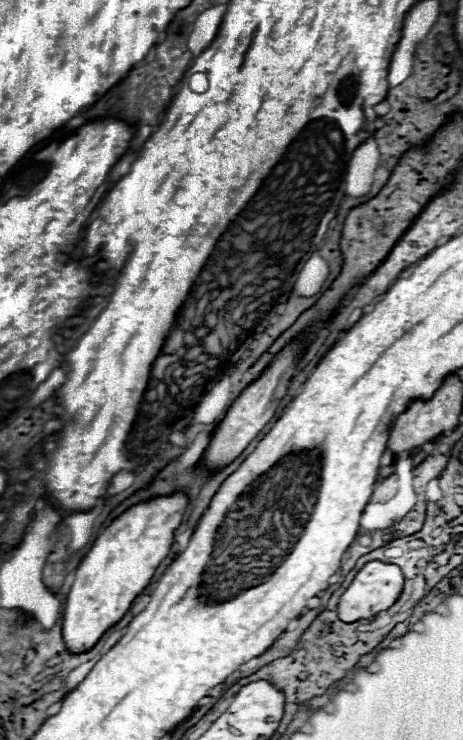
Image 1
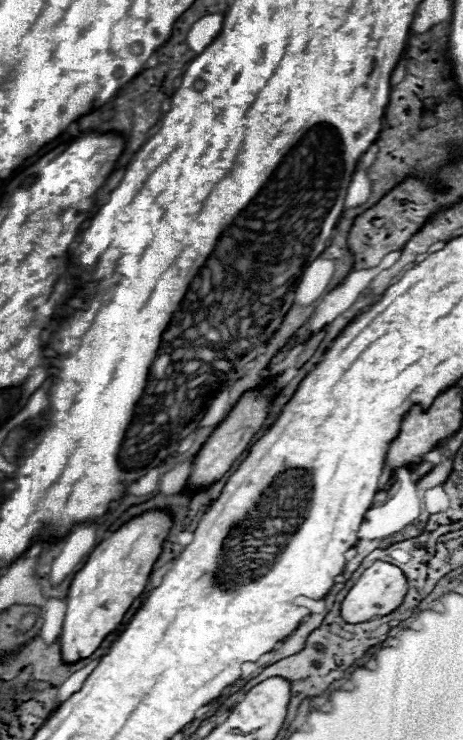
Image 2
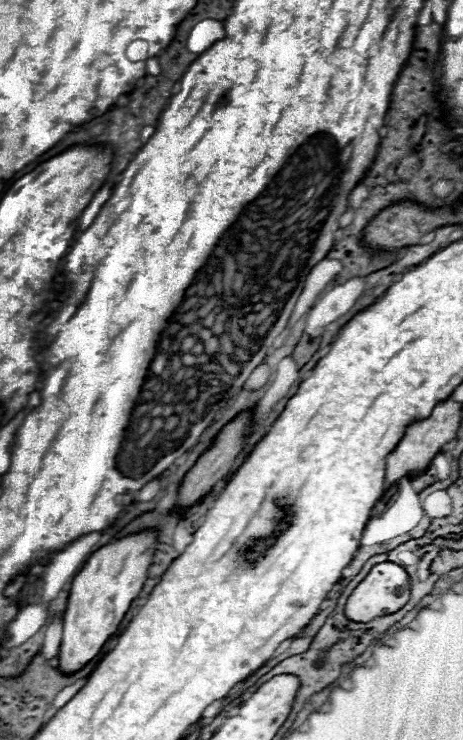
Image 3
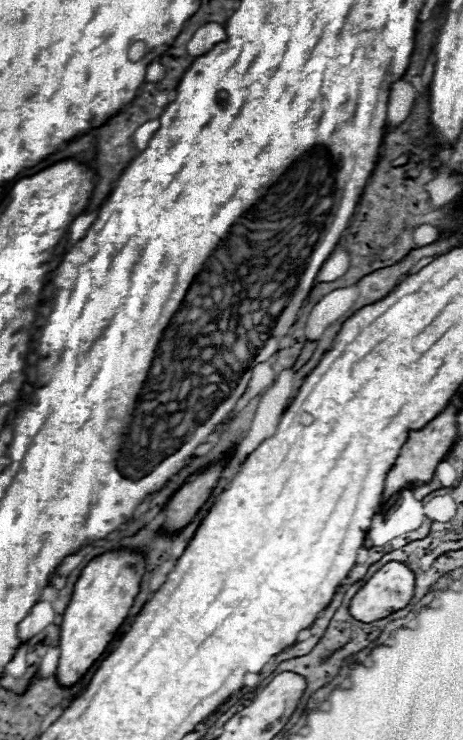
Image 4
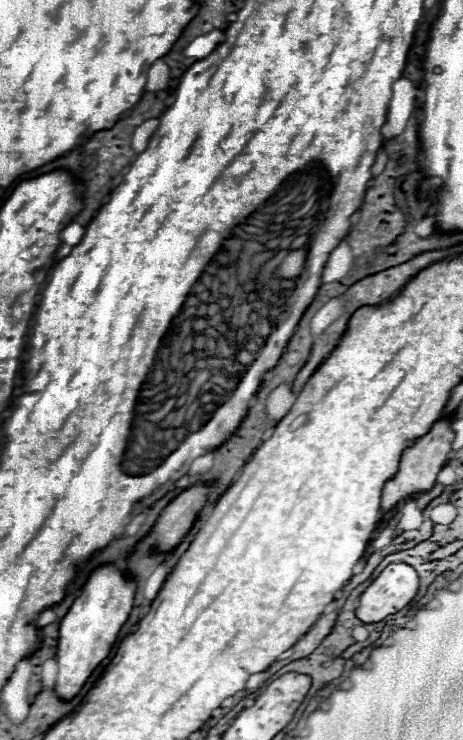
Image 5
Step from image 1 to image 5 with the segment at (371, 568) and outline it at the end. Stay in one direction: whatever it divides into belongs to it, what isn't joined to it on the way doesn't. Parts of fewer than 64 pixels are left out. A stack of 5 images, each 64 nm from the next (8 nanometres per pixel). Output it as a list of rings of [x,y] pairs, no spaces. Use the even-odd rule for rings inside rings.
[[[388,564],[372,584],[360,594],[356,618],[362,622],[380,622],[402,610],[418,592],[418,574],[408,564]]]

